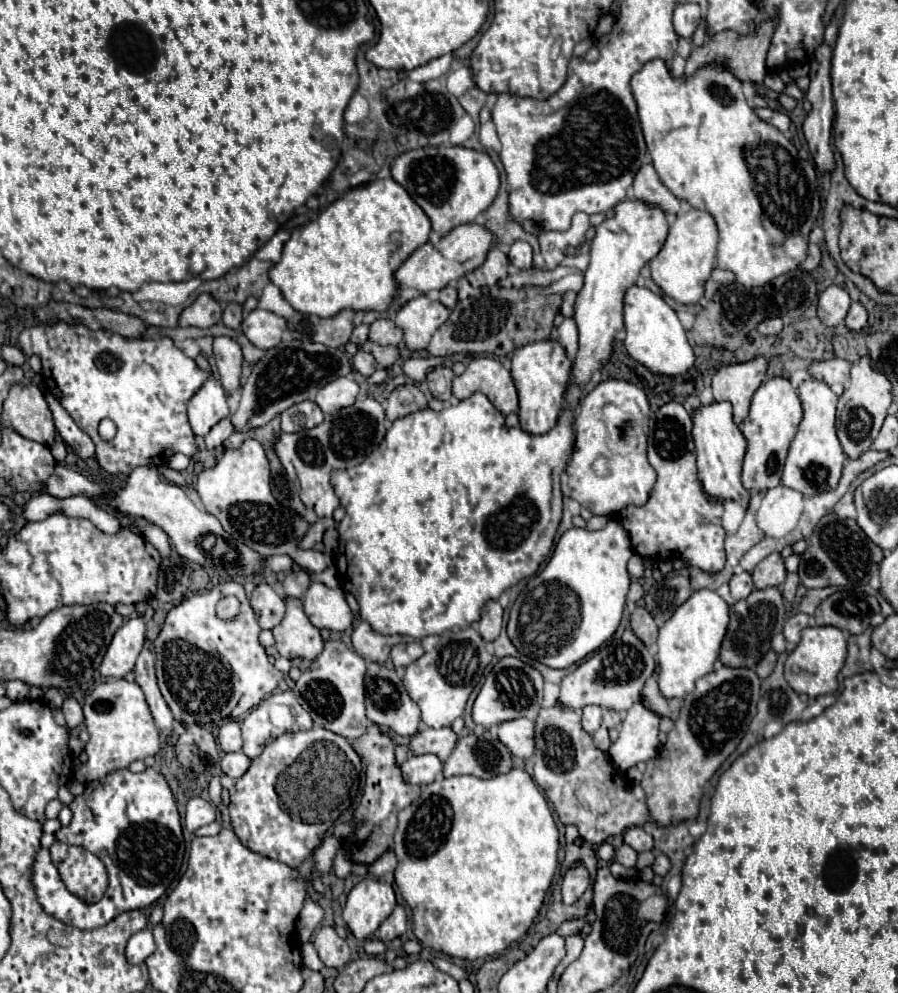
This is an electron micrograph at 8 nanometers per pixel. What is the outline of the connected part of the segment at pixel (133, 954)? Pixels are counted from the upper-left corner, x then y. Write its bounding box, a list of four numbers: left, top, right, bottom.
[126,929,156,965]

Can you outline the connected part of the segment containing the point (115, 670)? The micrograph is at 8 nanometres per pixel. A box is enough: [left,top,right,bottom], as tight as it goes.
[100,617,146,679]

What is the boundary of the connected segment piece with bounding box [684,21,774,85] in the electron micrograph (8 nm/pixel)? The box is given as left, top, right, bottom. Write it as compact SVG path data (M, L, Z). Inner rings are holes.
M766 21L762 25L758 25L756 29L756 35L754 37L742 37L738 33L718 33L714 37L710 37L702 47L696 47L690 57L688 57L688 63L686 63L686 71L684 71L684 77L690 79L698 69L702 67L708 67L708 65L714 65L716 61L720 65L724 65L728 71L734 73L734 77L738 77L740 81L750 81L754 85L762 83L768 69L766 69L766 53L768 53L768 47L770 47L770 33L774 31L774 23L772 21Z

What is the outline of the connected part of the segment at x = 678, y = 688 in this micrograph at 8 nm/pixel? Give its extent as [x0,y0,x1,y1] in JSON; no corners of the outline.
[658,589,730,697]

